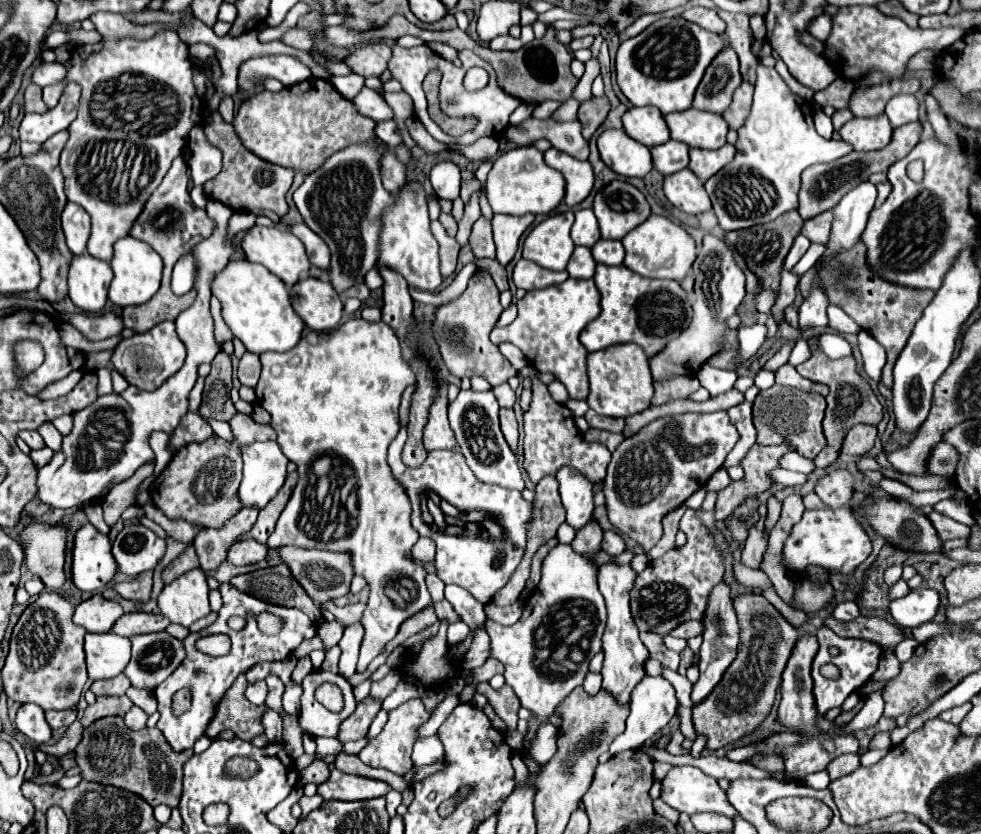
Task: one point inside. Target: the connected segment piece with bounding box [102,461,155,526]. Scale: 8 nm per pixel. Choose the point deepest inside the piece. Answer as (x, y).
(122, 496)

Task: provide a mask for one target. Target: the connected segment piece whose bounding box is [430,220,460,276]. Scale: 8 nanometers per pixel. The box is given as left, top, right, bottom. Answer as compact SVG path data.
M434 220L434 222L430 224L430 228L432 228L434 238L436 238L438 244L440 244L440 272L442 272L442 276L450 276L450 274L454 274L454 270L456 270L456 258L458 258L460 246L456 244L454 238L450 238L450 236L446 234L446 230L442 228L442 224L440 224L438 220Z

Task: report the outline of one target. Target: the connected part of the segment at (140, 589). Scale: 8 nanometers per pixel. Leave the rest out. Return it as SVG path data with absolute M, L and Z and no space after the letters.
M144 572L140 576L132 578L132 580L120 582L114 588L122 598L136 600L136 602L146 602L150 598L150 590L152 590L152 572Z

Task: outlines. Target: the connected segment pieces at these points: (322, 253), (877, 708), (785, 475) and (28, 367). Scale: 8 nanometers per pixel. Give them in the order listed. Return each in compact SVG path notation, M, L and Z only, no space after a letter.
M296 224L292 226L292 234L298 236L306 248L306 254L310 258L310 262L322 270L328 270L328 264L330 264L330 252L328 252L328 246L324 244L324 240L314 234L306 224Z
M874 692L874 694L866 700L866 704L862 706L862 710L852 718L852 722L848 722L840 732L846 734L846 732L856 732L856 730L864 730L864 728L876 726L876 722L878 722L880 716L882 716L882 710L884 710L882 692Z
M776 470L774 472L774 480L778 484L784 484L784 486L802 486L808 482L808 476L806 474L800 474L800 472L790 472L790 470Z
M20 340L14 344L14 360L18 374L34 372L44 362L44 350L36 340Z

